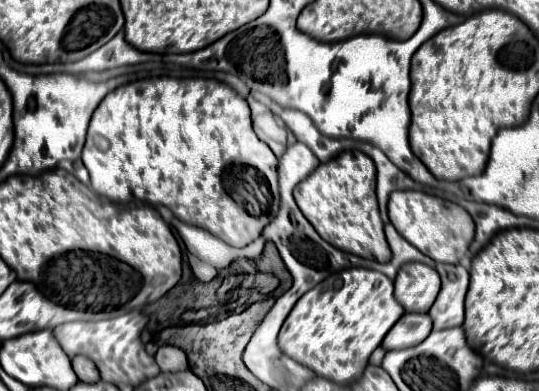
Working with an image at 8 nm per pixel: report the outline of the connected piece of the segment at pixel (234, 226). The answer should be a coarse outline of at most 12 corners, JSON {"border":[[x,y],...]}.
{"border":[[151,77],[93,113],[91,187],[233,247],[277,157],[215,79]]}

